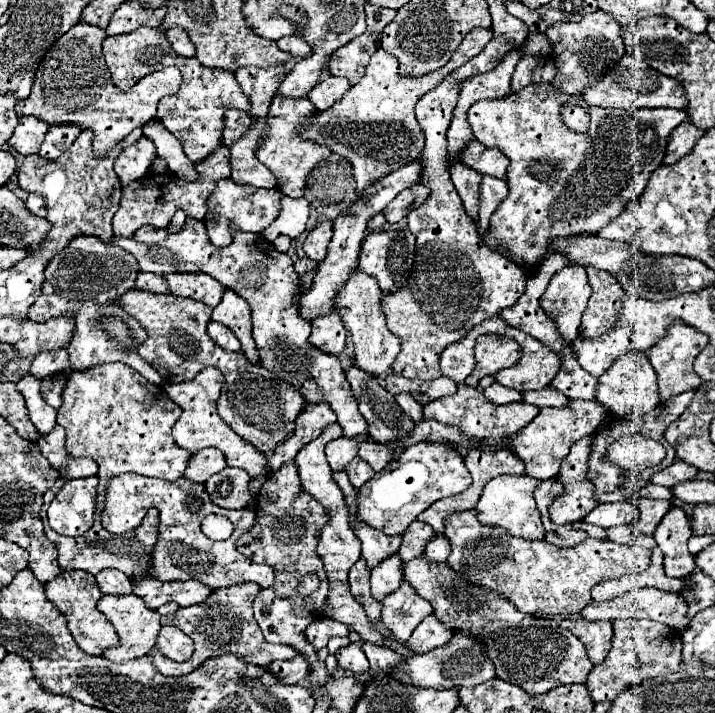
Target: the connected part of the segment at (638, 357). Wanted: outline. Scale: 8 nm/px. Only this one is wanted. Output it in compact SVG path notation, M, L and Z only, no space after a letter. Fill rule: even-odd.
M628 352L616 358L616 362L612 362L612 366L598 378L596 402L600 402L604 408L608 408L618 416L646 414L654 410L660 404L658 378L656 378L656 370L648 362L646 352Z

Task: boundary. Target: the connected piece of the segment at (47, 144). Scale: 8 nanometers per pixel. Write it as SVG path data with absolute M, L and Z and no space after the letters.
M74 124L50 126L46 140L42 142L42 148L40 148L38 154L46 160L56 160L56 158L60 158L62 152L66 152L72 146L72 142L78 134L80 134L80 128L74 126Z

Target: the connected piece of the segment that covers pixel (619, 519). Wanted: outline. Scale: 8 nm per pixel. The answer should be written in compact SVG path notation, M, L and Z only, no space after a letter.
M622 500L622 502L616 502L616 504L598 504L584 518L584 522L596 524L596 526L602 526L602 528L612 528L612 526L620 526L620 524L636 524L634 512L638 514L636 504L628 502L628 500Z

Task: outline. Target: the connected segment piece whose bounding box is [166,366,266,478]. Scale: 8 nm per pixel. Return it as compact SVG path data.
M208 366L204 368L194 380L190 382L182 382L182 384L172 384L166 386L166 394L170 396L170 400L174 400L180 408L182 408L182 416L178 418L178 422L172 426L172 438L176 440L176 444L184 450L188 450L190 454L196 454L198 450L204 448L218 448L228 466L236 466L246 470L252 478L260 476L266 472L266 456L262 452L258 452L256 448L252 448L252 444L244 442L240 436L234 434L232 428L228 428L228 424L218 416L216 412L216 400L220 396L220 388L224 384L224 378L220 374L220 370Z

